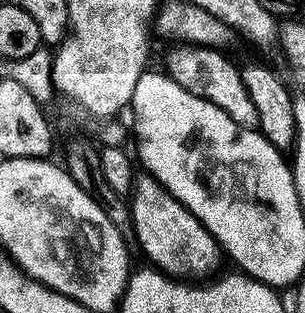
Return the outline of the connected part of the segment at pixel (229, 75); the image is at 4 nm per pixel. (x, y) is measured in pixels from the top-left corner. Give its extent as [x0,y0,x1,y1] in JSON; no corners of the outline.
[168,44,259,127]

